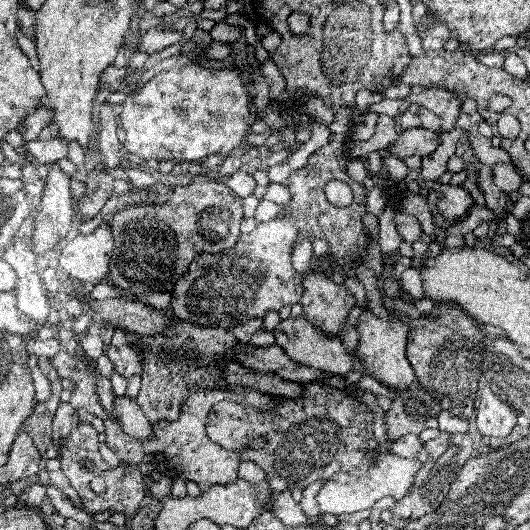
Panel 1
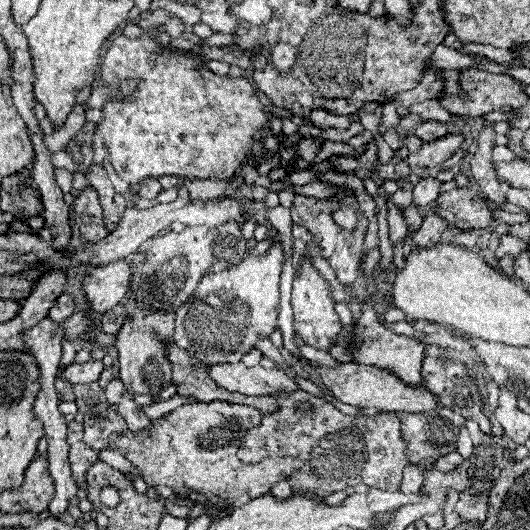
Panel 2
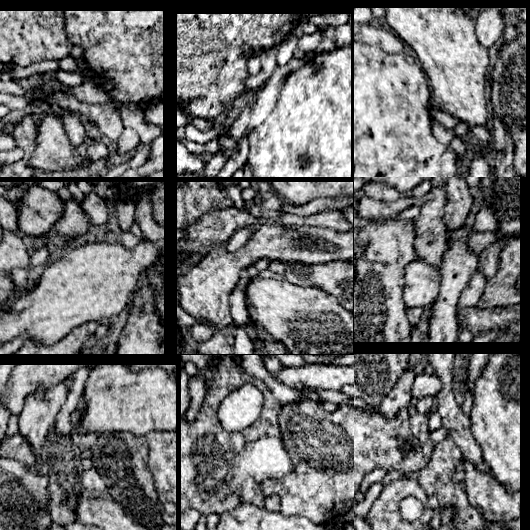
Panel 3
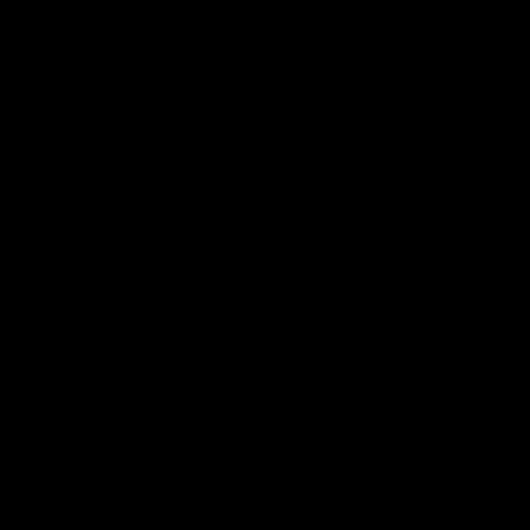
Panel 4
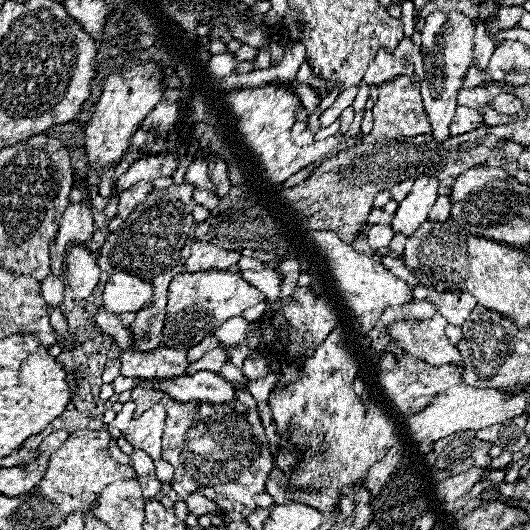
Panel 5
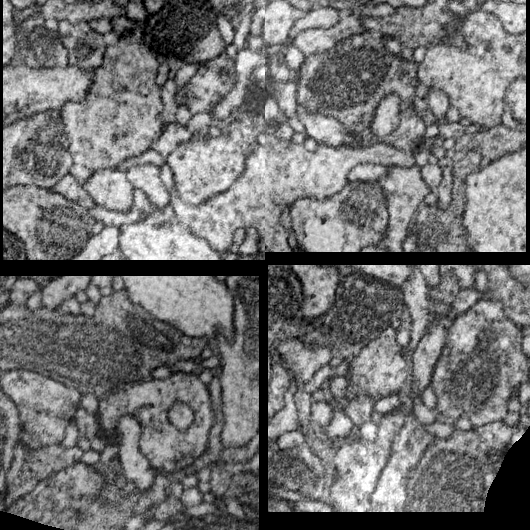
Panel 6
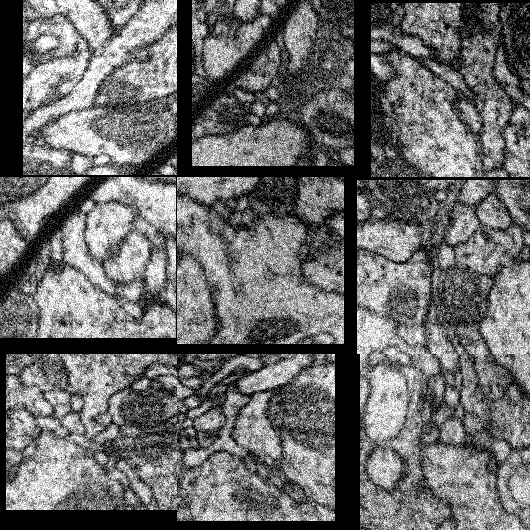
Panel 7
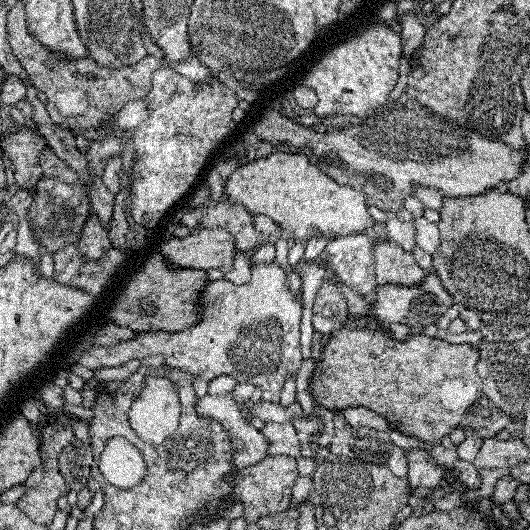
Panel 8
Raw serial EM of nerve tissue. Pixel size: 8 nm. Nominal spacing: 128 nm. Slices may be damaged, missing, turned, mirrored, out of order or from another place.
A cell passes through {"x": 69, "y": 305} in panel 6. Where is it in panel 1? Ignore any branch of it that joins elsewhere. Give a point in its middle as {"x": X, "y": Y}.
{"x": 431, "y": 120}

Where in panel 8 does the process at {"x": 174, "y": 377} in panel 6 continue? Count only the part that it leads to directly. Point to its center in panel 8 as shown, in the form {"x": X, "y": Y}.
{"x": 347, "y": 80}

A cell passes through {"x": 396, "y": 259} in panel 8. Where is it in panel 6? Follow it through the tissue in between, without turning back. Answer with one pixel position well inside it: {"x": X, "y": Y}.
{"x": 109, "y": 189}

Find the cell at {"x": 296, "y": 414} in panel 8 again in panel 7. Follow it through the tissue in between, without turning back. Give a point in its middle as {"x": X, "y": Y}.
{"x": 270, "y": 377}

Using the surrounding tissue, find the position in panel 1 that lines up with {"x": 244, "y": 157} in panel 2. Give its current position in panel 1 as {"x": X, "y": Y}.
{"x": 248, "y": 131}

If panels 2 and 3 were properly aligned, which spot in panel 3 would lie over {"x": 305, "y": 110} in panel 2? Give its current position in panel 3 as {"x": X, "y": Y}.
{"x": 218, "y": 129}

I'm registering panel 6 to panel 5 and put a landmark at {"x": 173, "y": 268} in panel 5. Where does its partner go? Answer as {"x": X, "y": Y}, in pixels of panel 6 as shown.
{"x": 353, "y": 270}

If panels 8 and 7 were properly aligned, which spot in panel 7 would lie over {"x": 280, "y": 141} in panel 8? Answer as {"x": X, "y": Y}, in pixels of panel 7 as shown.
{"x": 280, "y": 101}

